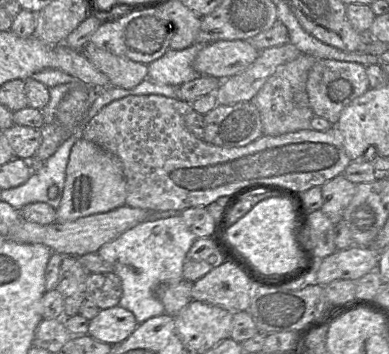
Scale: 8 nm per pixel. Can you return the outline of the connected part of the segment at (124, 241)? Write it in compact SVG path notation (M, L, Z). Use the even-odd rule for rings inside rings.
M178 214L146 220L99 249L97 254L113 266L113 273L122 282L118 305L132 312L138 324L165 313L163 304L154 295L154 289L160 283L179 283L183 279L184 260L196 239Z

